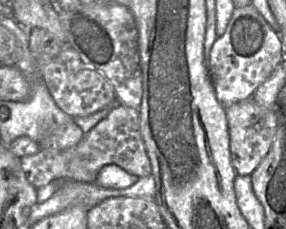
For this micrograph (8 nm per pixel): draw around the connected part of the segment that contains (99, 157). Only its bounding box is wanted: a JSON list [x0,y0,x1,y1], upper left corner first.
[20,105,152,189]

